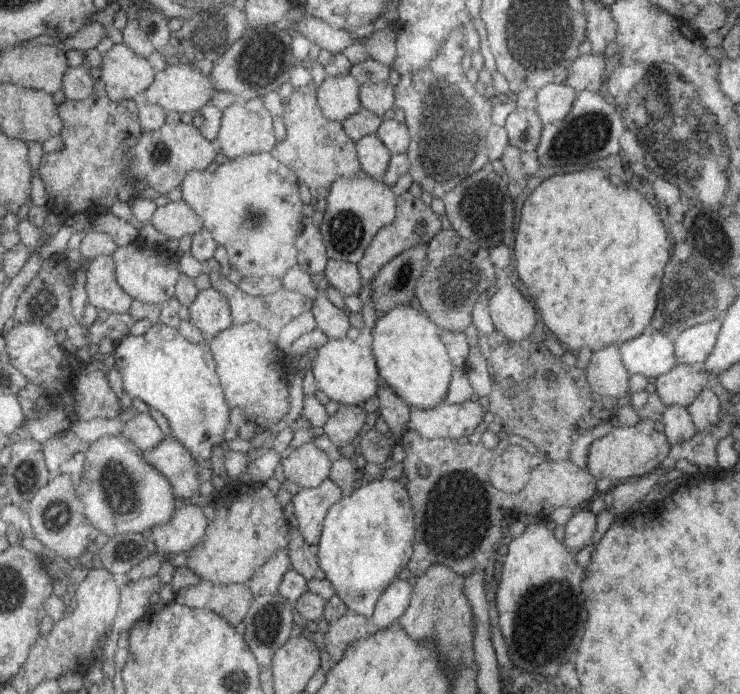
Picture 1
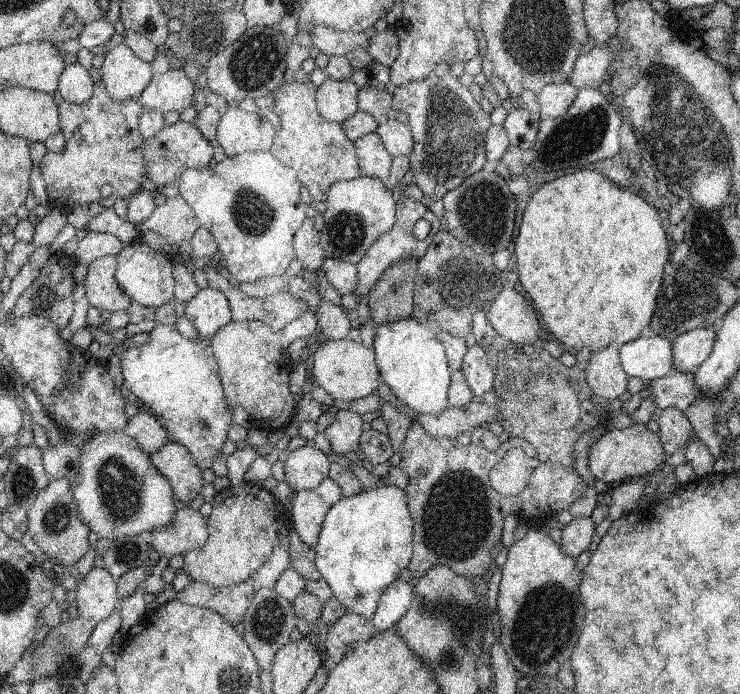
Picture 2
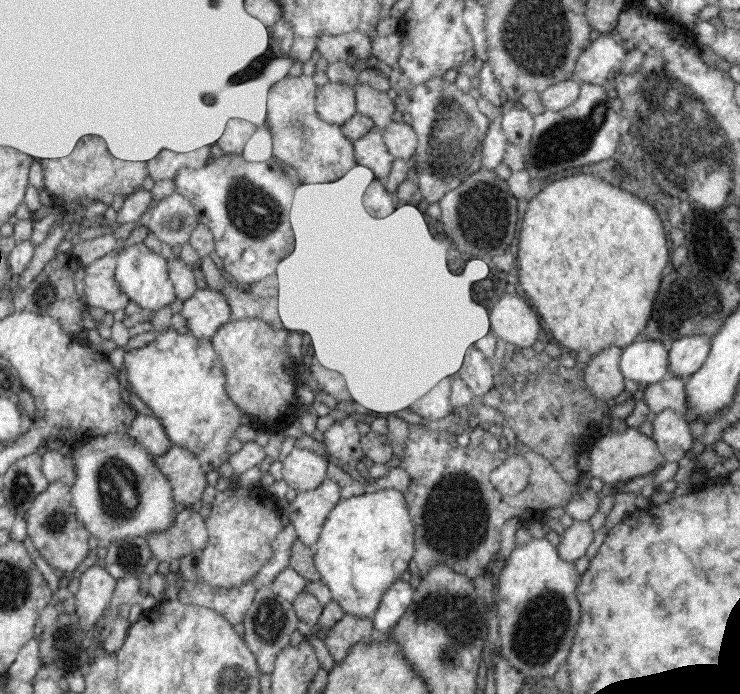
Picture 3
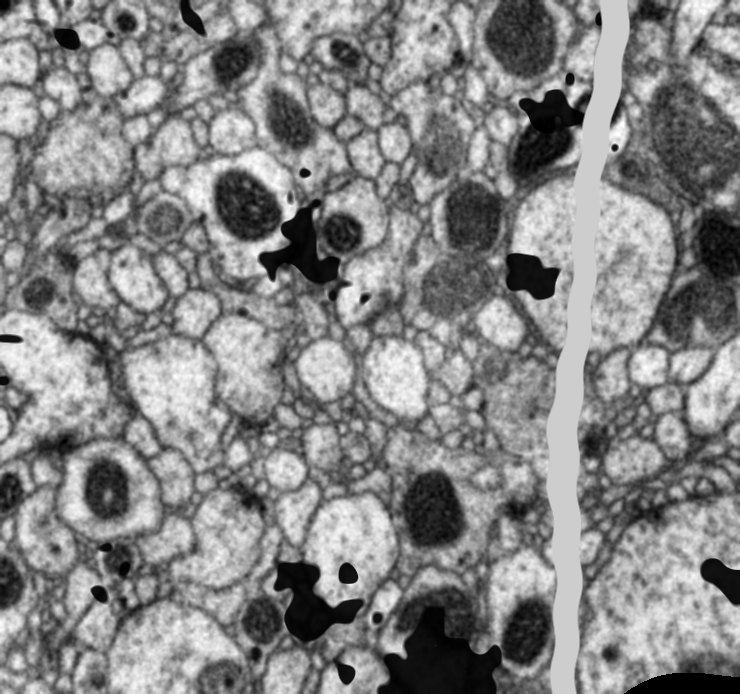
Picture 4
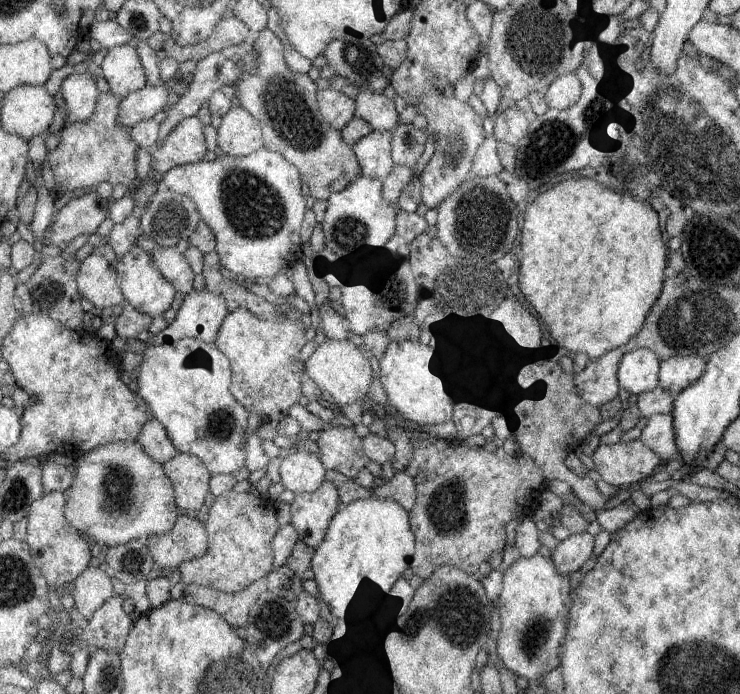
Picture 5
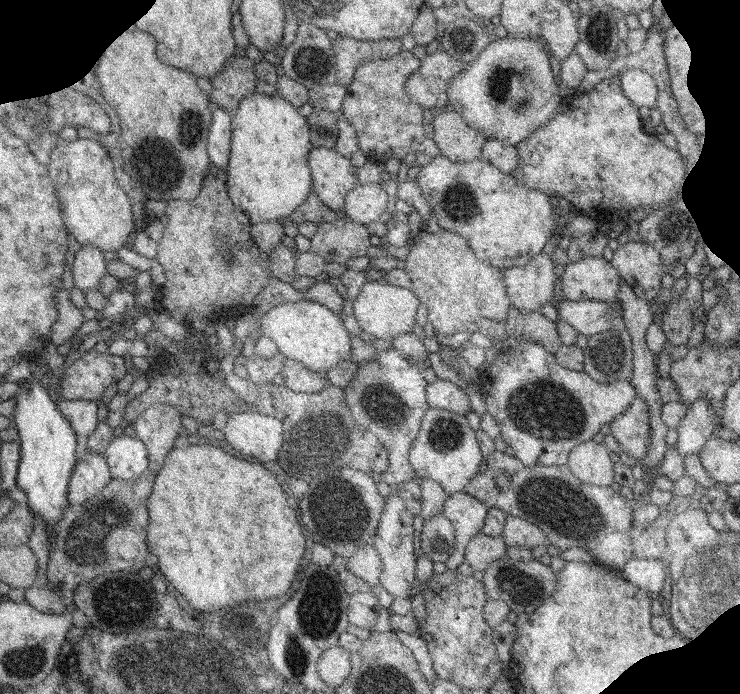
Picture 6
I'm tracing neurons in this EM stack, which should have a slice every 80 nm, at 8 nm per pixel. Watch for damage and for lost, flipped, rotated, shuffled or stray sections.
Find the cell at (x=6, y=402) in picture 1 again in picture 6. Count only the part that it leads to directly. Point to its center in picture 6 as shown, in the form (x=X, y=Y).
(x=639, y=87)

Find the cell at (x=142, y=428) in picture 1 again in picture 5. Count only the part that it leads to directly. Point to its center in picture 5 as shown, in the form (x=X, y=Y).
(x=154, y=438)

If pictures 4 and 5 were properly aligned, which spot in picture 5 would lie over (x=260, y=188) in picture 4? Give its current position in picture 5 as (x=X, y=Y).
(x=266, y=188)

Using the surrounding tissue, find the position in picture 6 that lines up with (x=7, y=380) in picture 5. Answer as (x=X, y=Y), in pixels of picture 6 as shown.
(x=665, y=133)

